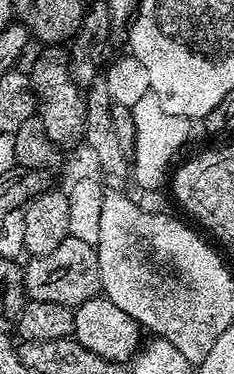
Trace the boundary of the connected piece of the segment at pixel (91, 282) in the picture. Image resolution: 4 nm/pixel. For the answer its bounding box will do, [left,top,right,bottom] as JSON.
[23,236,101,307]

